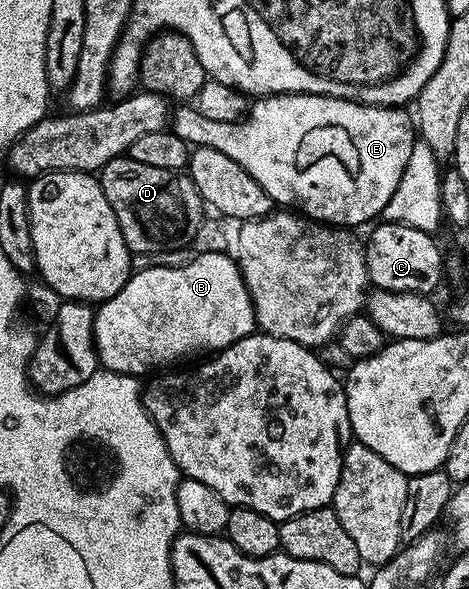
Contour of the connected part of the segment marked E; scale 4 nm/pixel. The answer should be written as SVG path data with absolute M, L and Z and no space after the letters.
M286 92L285 94L264 96L256 99L254 103L250 105L247 115L237 120L214 120L213 118L205 118L199 112L198 107L179 106L174 109L173 115L169 121L169 128L170 131L177 134L177 138L181 138L188 146L221 150L221 154L233 158L233 162L237 162L237 166L241 166L245 169L261 186L261 190L265 190L265 192L269 194L271 200L276 205L286 206L296 213L325 224L356 226L355 224L363 224L366 220L372 219L371 221L374 221L376 217L382 213L383 207L389 202L389 198L393 198L393 190L397 190L397 186L401 182L401 174L405 174L405 162L409 162L409 154L417 142L417 132L413 127L412 117L408 115L408 113L407 117L403 112L406 111L399 106L383 108L379 104L358 104L356 100L342 100L341 98L322 96L321 94Z

